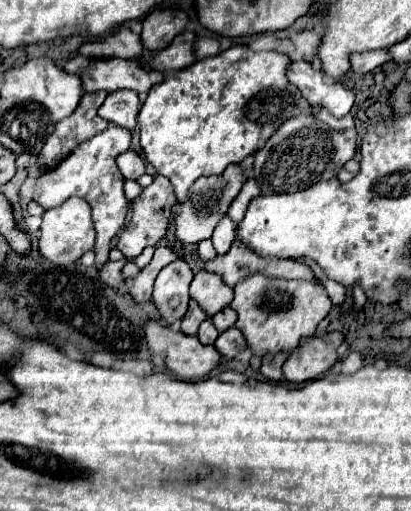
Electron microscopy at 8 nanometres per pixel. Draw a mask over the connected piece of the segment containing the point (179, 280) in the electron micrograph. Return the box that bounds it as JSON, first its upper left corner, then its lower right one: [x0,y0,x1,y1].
[153,259,193,325]

